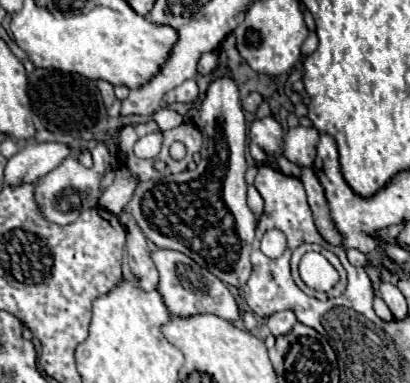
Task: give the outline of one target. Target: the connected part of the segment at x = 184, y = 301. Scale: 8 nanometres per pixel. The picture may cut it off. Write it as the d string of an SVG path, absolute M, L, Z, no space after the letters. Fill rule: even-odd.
M157 248L151 252L151 260L155 262L155 266L159 270L157 292L163 296L163 304L167 306L167 310L171 314L179 314L179 316L215 314L229 322L235 322L239 318L239 310L237 310L235 298L231 296L229 288L219 278L215 278L207 268L201 268L197 262L193 262L189 256L177 252L177 250Z

